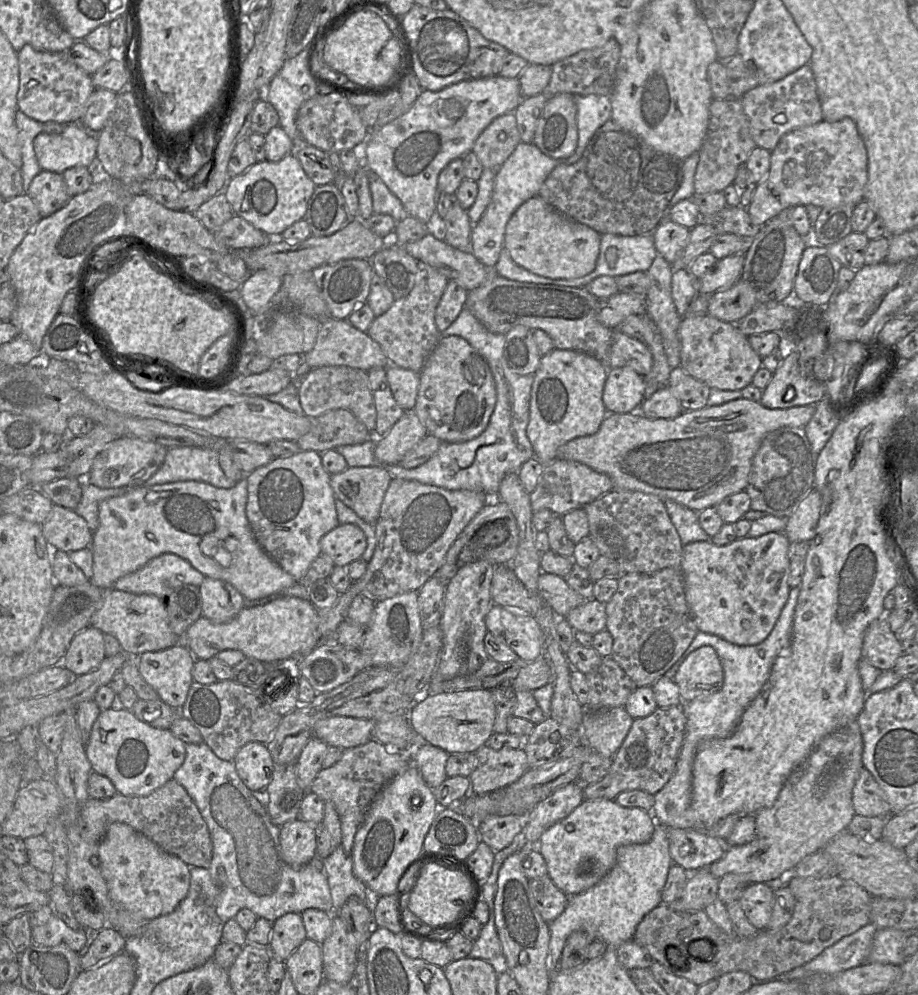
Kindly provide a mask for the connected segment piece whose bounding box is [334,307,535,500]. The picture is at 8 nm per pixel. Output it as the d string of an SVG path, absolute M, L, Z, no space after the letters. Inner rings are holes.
M466 307L461 310L455 321L447 329L441 332L441 337L453 335L464 338L486 359L494 377L497 402L486 429L479 436L465 442L442 442L438 451L428 461L411 469L404 468L399 464L386 464L378 461L374 456L376 437L361 444L338 446L334 448L334 450L345 458L348 467L382 467L388 470L392 479L414 480L448 490L481 491L489 495L490 499L497 500L496 495L499 485L505 475L512 472L517 473L523 463L535 456L526 432L529 423L531 389L534 381L534 374L520 375L514 372L508 366L504 357L505 335L490 332Z

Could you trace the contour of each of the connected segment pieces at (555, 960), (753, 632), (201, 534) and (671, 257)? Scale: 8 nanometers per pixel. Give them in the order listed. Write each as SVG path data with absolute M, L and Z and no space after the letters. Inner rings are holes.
M657 822L650 841L619 847L615 864L597 884L569 896L564 911L548 923L550 940L546 965L551 976L558 969L567 938L575 931L587 932L593 940L605 942L610 949L616 949L623 942L632 940L640 921L662 902L662 890L673 864L667 830L665 825Z
M769 532L758 537L736 538L730 544L722 546L715 545L711 540L684 545L681 571L684 575L685 596L698 630L719 636L736 645L756 645L764 641L774 628L789 597L791 589L788 584L789 545L787 536L781 532ZM743 620L750 622L749 629L742 627Z
M243 478L230 489L205 482L183 481L154 486L139 486L122 496L110 497L99 504L99 526L93 532L93 577L96 587L109 591L115 582L146 565L151 559L171 553L186 560L207 578L231 584L246 600L275 595L297 581L285 572L257 543L246 516L247 481Z
M668 217L656 226L652 236L656 251L672 264L684 250L690 229L671 221Z

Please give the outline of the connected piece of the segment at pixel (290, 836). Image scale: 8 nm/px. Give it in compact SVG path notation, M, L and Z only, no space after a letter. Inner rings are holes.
M296 818L280 827L283 860L292 867L308 864L316 855L318 827Z

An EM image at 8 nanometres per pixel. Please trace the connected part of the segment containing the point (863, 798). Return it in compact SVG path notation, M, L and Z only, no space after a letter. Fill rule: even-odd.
M862 768L852 790L852 804L856 815L887 818L891 808L873 775Z

